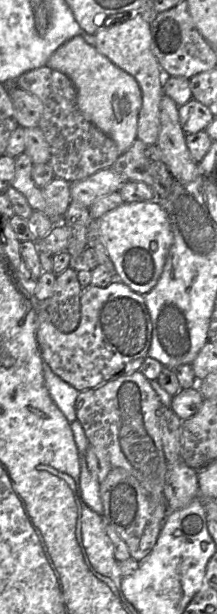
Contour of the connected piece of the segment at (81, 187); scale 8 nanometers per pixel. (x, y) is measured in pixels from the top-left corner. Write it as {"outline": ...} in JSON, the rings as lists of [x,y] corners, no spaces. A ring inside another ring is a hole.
{"outline":[[[106,168],[78,181],[70,186],[71,201],[76,201],[87,208],[112,192],[119,192],[127,181],[113,168]]]}

